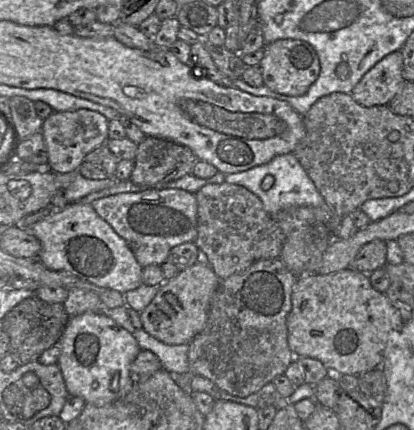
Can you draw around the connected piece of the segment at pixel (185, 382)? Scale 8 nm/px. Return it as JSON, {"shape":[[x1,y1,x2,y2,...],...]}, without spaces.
{"shape":[[137,329,133,333,142,350,150,350,159,358,162,368,170,372,171,377,185,392,191,393,192,374,189,369,189,343,169,345,151,336,144,329]]}

